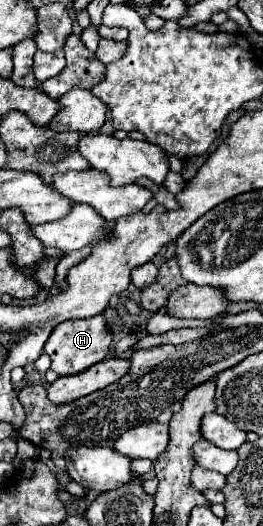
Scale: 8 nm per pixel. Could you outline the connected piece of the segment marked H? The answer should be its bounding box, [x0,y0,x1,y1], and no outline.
[44,314,112,376]

